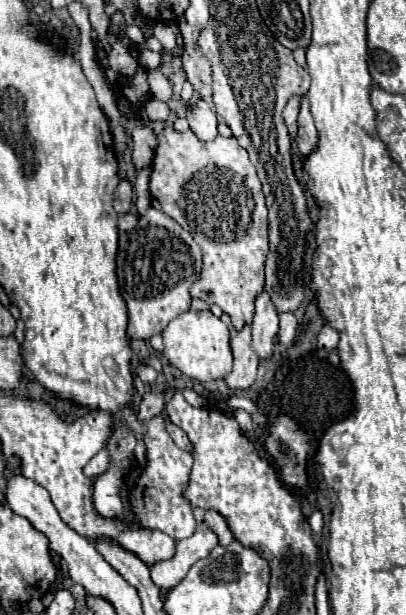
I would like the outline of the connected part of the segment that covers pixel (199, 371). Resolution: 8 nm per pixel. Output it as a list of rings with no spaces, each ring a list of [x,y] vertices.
[[[187,310],[167,324],[163,330],[163,356],[179,368],[185,376],[191,376],[199,382],[211,382],[215,378],[225,378],[233,366],[233,354],[229,348],[229,330],[227,326],[211,314],[211,310]]]

